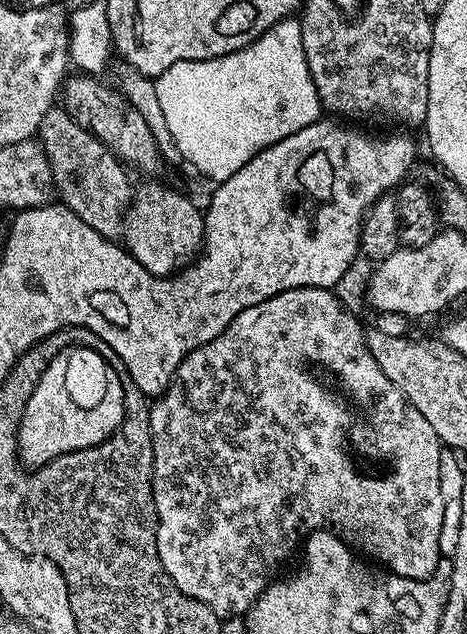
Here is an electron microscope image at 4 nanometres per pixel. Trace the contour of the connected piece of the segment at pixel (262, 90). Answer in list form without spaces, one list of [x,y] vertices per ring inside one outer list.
[[[297,18],[280,20],[278,24],[268,28],[259,38],[255,38],[255,42],[251,42],[246,48],[240,48],[226,56],[211,58],[210,60],[175,62],[175,66],[171,66],[164,74],[156,77],[154,84],[157,84],[153,88],[154,94],[157,95],[157,108],[161,111],[162,118],[165,119],[165,128],[169,131],[169,136],[173,139],[178,154],[195,171],[202,172],[207,179],[213,180],[212,182],[220,182],[231,178],[231,174],[235,174],[244,164],[251,162],[251,158],[255,158],[255,154],[283,142],[283,138],[287,138],[307,126],[316,124],[323,116],[321,95],[315,90],[315,82],[311,78],[311,70],[307,66],[307,54],[303,54],[303,30],[301,29],[300,19]]]

